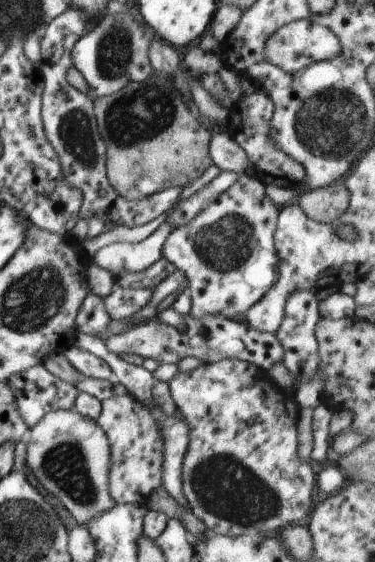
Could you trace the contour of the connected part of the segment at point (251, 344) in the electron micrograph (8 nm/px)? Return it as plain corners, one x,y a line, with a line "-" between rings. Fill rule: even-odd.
183,315
186,327
184,329
175,328
165,322
152,321
143,322
132,327
125,333
110,334
105,338
107,349
115,355
123,355
123,353
133,353
143,357
144,359
153,359
162,363
179,363
182,359
197,359
200,364
217,363
221,359
237,359
239,361
249,362
257,367
267,371
275,365
275,363
283,362
285,352
278,342
277,336
269,331
257,331
253,327
249,327
246,320
241,323
239,319
229,319
225,315
205,315
205,317
197,317
197,315

